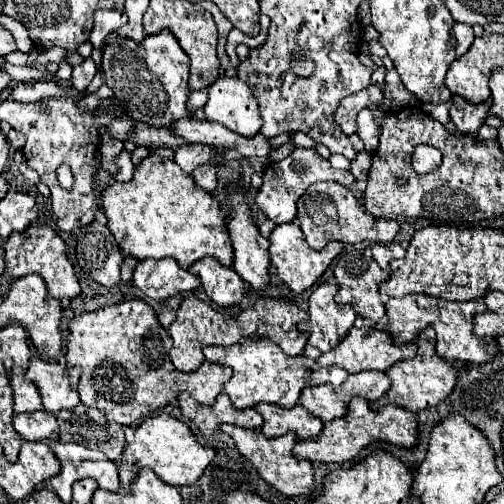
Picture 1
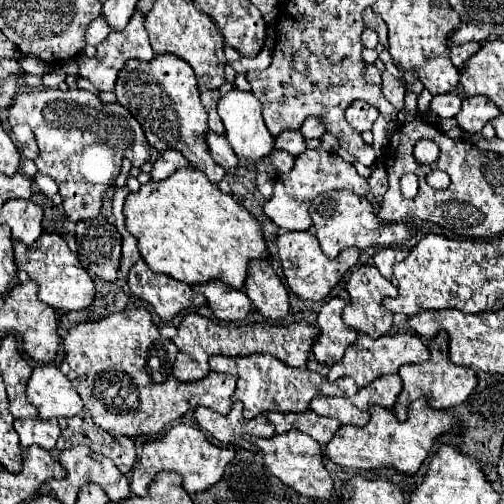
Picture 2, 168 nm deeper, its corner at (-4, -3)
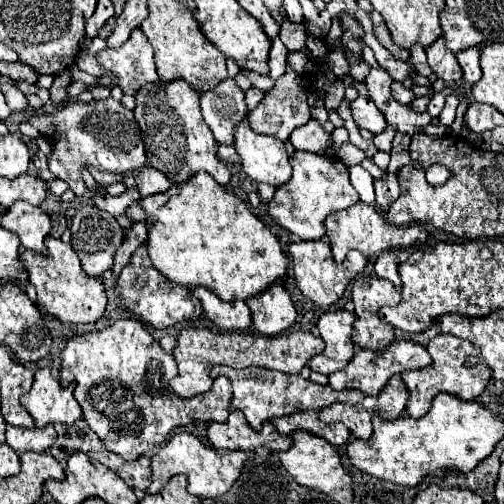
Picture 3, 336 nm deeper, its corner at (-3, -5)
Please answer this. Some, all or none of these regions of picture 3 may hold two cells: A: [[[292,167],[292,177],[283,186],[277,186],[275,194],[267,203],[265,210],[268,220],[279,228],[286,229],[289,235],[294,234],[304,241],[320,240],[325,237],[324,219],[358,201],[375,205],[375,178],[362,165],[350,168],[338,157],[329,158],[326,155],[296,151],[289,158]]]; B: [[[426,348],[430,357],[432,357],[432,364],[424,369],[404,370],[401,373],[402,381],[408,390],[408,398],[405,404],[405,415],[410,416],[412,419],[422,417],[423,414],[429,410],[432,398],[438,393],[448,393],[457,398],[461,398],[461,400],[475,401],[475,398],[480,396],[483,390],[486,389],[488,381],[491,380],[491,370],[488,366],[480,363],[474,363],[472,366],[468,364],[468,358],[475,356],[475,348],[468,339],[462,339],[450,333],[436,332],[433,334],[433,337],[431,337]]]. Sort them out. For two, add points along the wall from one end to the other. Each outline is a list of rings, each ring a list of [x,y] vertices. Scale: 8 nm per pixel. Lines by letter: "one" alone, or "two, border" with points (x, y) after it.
A: two, border (349, 168), (349, 180), (358, 194), (359, 200)
B: one

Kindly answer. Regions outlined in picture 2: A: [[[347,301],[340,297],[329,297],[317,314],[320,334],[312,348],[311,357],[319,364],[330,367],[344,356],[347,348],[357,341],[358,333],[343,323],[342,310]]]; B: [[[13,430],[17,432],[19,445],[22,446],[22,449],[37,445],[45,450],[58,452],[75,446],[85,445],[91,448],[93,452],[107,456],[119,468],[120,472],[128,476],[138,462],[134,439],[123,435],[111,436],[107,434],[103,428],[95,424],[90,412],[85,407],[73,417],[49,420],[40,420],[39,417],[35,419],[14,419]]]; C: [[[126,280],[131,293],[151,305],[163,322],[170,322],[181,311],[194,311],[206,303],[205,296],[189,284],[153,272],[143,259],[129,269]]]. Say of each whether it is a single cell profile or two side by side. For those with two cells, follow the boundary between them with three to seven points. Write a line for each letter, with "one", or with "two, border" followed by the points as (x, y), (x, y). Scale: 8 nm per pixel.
A: one
B: two, border (58, 419), (57, 425), (60, 433), (54, 445), (55, 450)
C: one

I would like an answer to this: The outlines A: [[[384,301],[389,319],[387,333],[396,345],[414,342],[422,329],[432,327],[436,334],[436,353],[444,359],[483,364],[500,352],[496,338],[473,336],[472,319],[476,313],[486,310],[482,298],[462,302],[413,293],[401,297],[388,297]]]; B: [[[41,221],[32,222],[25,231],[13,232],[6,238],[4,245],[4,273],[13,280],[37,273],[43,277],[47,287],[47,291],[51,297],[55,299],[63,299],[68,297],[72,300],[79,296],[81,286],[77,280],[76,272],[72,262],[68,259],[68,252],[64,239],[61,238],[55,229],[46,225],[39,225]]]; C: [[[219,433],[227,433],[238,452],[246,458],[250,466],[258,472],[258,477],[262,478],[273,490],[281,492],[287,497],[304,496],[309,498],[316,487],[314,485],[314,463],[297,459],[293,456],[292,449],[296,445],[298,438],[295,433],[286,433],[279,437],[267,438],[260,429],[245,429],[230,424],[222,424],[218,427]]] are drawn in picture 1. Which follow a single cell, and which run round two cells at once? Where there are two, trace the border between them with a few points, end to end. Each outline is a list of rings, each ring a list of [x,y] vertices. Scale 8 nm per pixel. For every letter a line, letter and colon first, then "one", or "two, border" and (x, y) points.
A: one
B: one
C: one

